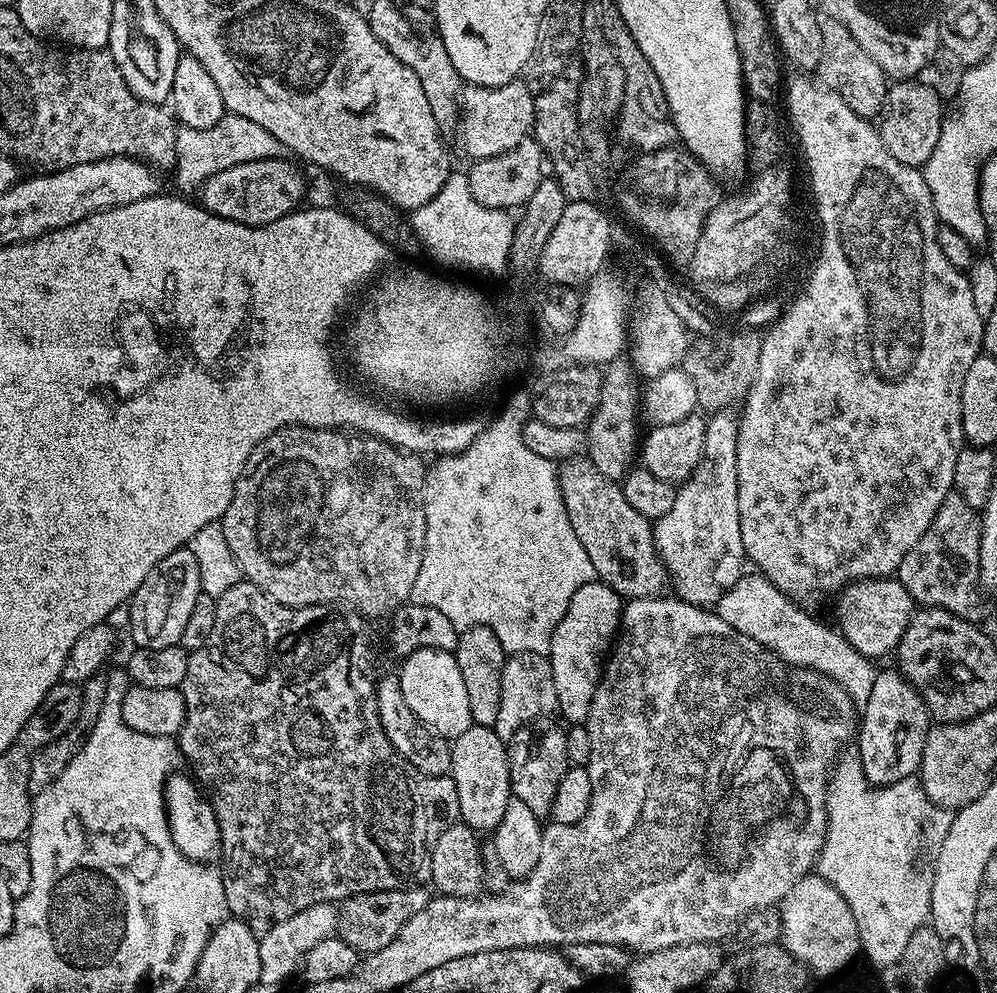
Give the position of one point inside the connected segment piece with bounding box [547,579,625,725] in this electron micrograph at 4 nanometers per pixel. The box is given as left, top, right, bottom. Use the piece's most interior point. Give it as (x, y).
(580, 644)

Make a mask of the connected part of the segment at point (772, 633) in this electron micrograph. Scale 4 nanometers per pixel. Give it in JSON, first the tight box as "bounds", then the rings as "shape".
{"bounds":[714,574,878,705],"shape":[[[741,574],[736,585],[730,590],[726,590],[726,594],[722,594],[722,598],[715,604],[714,611],[722,618],[722,622],[726,622],[730,626],[734,626],[734,630],[754,638],[754,642],[758,642],[764,648],[769,648],[785,664],[812,668],[816,672],[826,674],[834,682],[838,682],[842,686],[842,690],[846,690],[846,694],[850,694],[853,704],[864,705],[866,698],[870,698],[870,689],[874,687],[874,678],[878,671],[877,665],[872,665],[875,663],[869,657],[858,654],[858,650],[854,650],[854,646],[850,646],[850,642],[846,642],[844,635],[831,623],[828,625],[823,624],[820,620],[815,620],[806,613],[809,611],[806,611],[801,605],[792,603],[788,596],[782,594],[782,590],[778,590],[778,586],[771,584],[763,574],[748,575]]]}

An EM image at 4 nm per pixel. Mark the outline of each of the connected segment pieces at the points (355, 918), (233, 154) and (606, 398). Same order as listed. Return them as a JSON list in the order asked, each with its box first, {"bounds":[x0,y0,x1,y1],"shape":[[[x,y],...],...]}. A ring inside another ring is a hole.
[{"bounds":[338,886,430,954],"shape":[[[417,886],[389,892],[363,892],[348,897],[338,908],[338,936],[360,954],[377,952],[382,950],[382,946],[390,946],[402,926],[406,926],[414,914],[427,906],[430,899],[428,890],[427,887]]]},{"bounds":[172,112,284,194],"shape":[[[226,112],[222,119],[208,130],[177,125],[175,132],[176,167],[172,175],[184,194],[195,193],[218,170],[229,169],[246,161],[277,159],[284,152],[283,144],[268,130],[250,119]]]},{"bounds":[586,359,642,482],"shape":[[[631,359],[611,360],[602,372],[604,385],[600,395],[600,407],[586,425],[588,450],[586,456],[592,460],[598,472],[617,482],[623,481],[633,467],[632,455],[638,452],[636,419],[642,416],[642,380],[632,365]]]}]

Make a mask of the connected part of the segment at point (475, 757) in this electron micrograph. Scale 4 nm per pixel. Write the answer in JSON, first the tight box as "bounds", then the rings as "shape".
{"bounds":[450,724,514,833],"shape":[[[473,724],[470,730],[466,730],[466,734],[451,741],[451,745],[452,771],[450,775],[452,781],[458,786],[460,820],[481,833],[491,833],[502,822],[502,816],[506,814],[506,806],[514,799],[510,782],[510,762],[508,761],[509,745],[502,738],[498,738],[495,727],[484,728],[480,724]]]}

